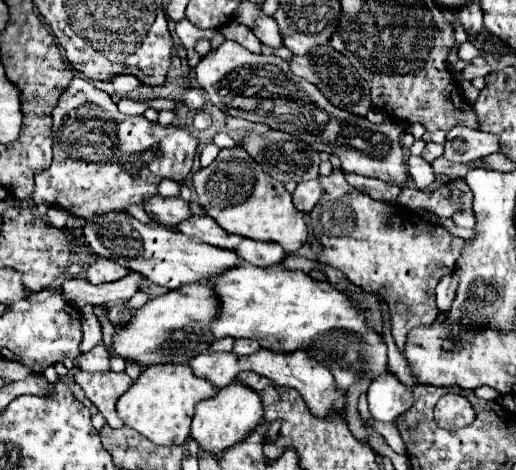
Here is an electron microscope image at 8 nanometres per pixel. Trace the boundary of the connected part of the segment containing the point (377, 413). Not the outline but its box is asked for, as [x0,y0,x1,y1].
[369,371,413,423]

